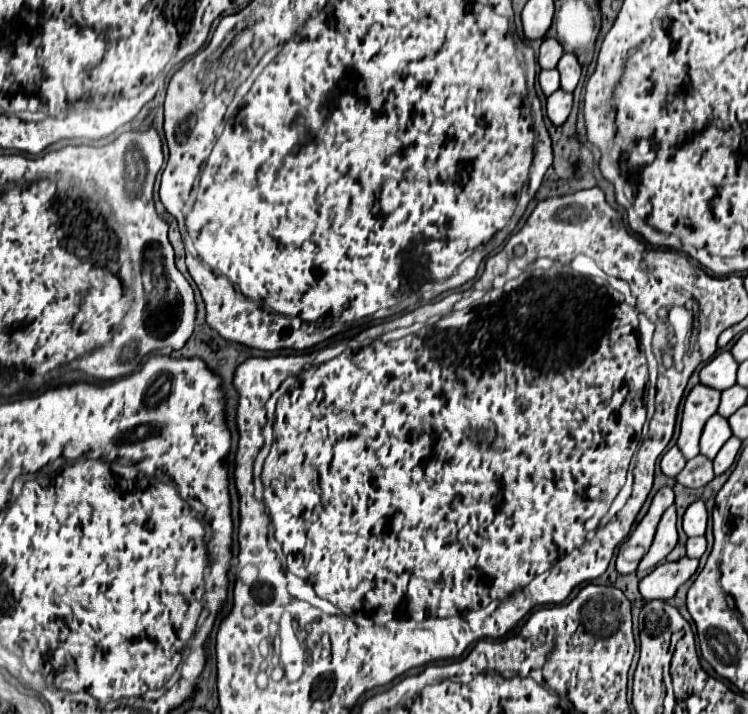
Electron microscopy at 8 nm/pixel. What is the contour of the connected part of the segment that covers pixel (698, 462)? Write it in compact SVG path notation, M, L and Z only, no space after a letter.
M699 454L693 460L689 460L687 466L679 472L677 482L687 488L701 488L701 486L709 484L713 478L715 478L713 462L709 458L705 458L703 454Z

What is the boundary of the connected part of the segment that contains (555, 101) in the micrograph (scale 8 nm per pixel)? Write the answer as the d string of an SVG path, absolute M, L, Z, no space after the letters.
M565 90L553 92L547 98L547 114L549 114L551 122L555 126L561 126L567 120L567 116L571 112L571 106L573 106L573 94L569 94Z

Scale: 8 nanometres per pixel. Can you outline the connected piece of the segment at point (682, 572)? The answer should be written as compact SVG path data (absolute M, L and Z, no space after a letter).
M681 558L679 562L659 564L651 574L639 582L641 596L645 600L669 600L675 596L677 588L685 584L699 568L699 560Z

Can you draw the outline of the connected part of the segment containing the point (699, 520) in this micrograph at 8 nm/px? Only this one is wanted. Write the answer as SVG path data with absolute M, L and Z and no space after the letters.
M703 500L693 502L683 516L683 530L687 536L703 536L707 528L707 508Z

